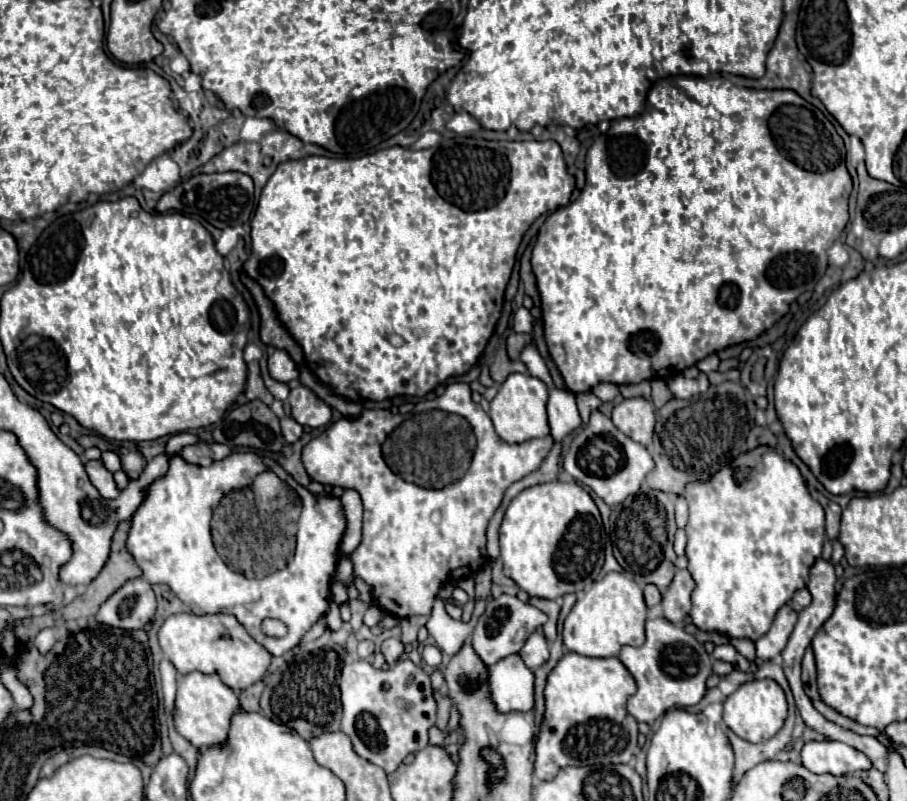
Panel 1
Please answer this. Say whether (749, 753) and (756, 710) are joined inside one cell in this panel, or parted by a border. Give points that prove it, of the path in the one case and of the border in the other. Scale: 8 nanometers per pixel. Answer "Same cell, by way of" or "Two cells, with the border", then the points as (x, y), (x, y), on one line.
Two cells, with the border (729, 729), (739, 738), (753, 744), (758, 744), (773, 738), (784, 726), (788, 716)

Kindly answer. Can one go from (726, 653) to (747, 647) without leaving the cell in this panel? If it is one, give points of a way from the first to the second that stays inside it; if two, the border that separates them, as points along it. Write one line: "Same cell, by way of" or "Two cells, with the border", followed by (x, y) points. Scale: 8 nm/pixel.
Two cells, with the border (730, 645), (733, 645), (737, 649), (737, 652), (739, 652), (739, 654), (741, 654), (742, 657), (744, 657), (746, 662)

